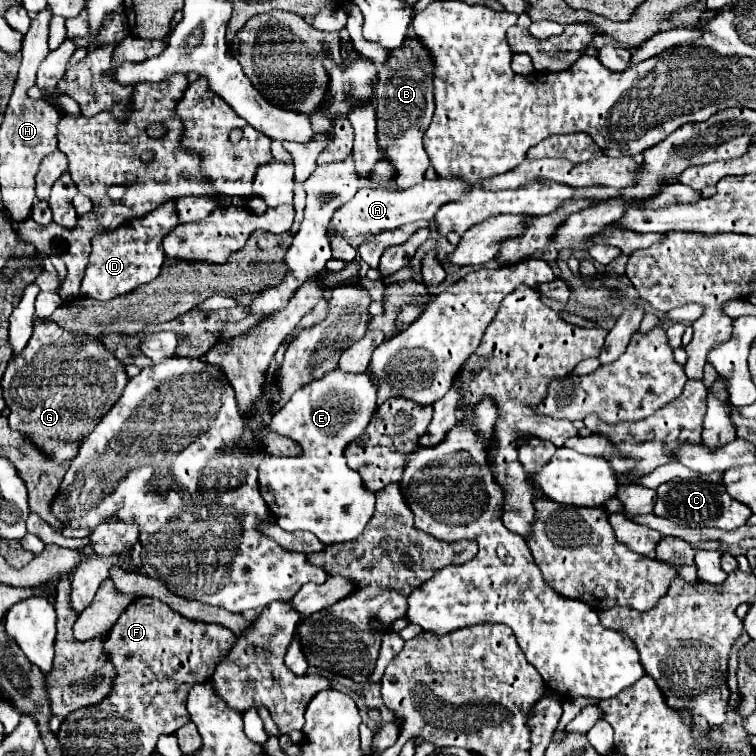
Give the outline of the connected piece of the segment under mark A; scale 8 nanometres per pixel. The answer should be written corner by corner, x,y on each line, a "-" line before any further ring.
424,180
420,186
408,188
408,190
386,190
382,186
378,188
360,188
356,196
346,202
342,208
336,210
336,214
330,220
328,236
340,236
340,238
368,238
376,236
388,230
396,230
402,224
416,222
416,220
432,220
434,212
444,206
444,202
452,202
456,198
462,198
468,194
468,186
464,186
460,180

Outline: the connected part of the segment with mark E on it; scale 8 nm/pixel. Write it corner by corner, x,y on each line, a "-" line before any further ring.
334,368
324,378
292,394
288,404
270,418
270,432
286,436
302,448
300,456
282,456
262,450
258,468
260,494
282,530
308,530
316,534
324,546
350,542
362,534
374,512
374,494
366,492
362,478
348,468
344,448
364,432
376,408
376,388
370,382
368,370
350,374

